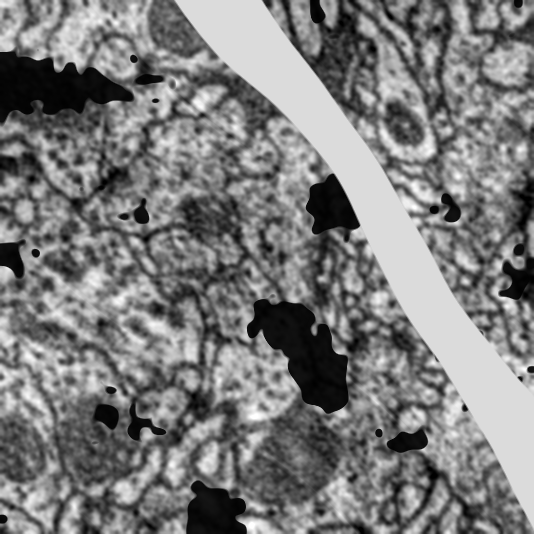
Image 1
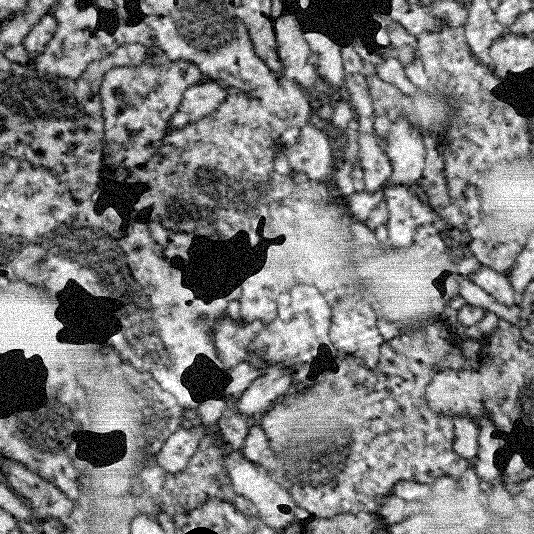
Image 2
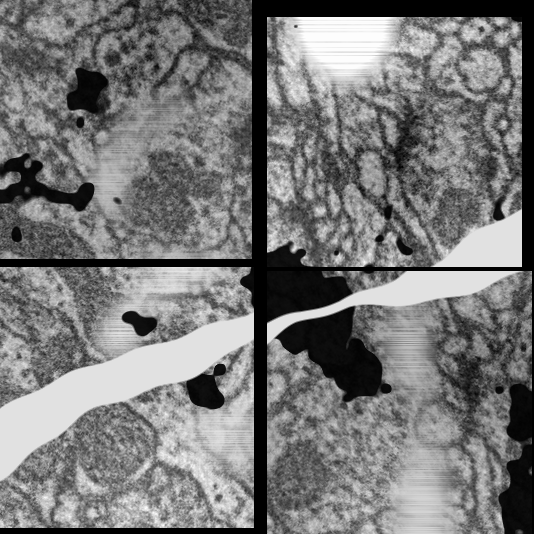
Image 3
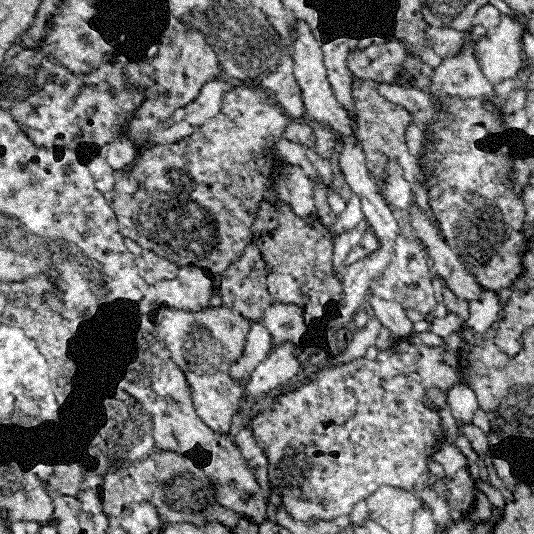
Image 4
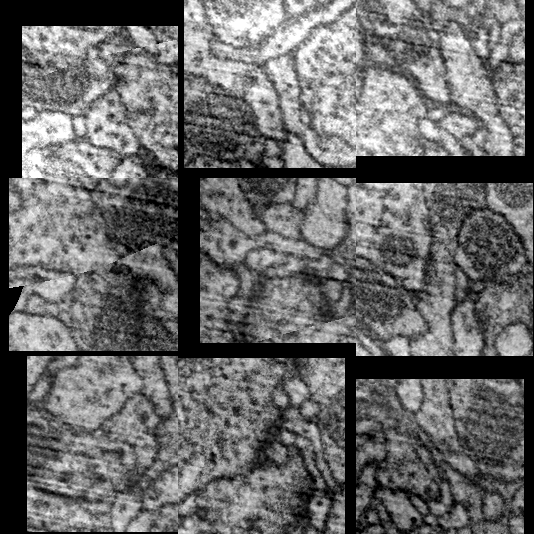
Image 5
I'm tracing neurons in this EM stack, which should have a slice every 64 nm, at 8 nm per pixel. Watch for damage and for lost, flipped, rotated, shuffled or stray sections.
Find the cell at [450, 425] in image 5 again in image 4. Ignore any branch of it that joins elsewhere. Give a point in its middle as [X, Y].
[448, 266]

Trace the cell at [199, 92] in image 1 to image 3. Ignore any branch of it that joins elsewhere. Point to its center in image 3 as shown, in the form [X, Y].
[192, 62]

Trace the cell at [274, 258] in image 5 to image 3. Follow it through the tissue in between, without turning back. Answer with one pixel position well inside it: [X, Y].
[443, 76]

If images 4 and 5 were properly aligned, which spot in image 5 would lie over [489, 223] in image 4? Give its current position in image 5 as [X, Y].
[500, 418]

